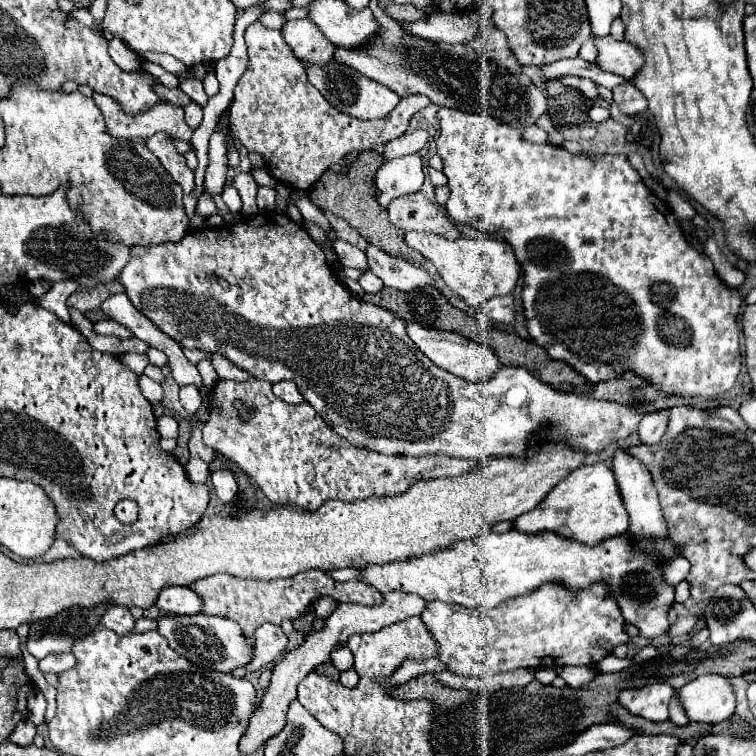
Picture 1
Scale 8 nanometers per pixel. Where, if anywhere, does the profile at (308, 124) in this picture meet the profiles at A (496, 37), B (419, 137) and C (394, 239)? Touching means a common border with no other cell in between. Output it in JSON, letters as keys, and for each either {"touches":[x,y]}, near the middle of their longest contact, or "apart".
{"A":{"touches":[420,94]},"B":{"touches":[395,138]},"C":{"touches":[318,179]}}

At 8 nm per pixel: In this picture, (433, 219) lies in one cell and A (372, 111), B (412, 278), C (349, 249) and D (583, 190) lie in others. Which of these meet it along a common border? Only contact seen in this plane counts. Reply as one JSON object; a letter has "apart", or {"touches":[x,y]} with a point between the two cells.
{"A":"apart","B":"apart","C":"apart","D":{"touches":[450,217]}}

